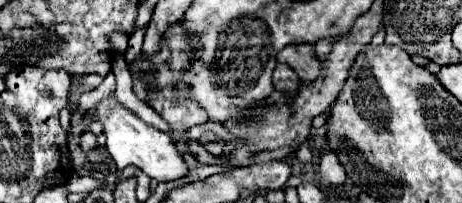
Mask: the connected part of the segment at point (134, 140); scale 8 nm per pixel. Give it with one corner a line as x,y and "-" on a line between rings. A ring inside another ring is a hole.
107,96
101,104
97,104
97,110
91,110
87,116
99,120
103,124
103,132
107,136
107,152
115,160
116,170
104,176
108,182
116,182
120,178
120,173
129,164
137,166
143,170
149,178
157,182
171,182
187,176
189,166
183,160
183,154
177,150
177,144
171,140
169,134
159,132
157,128
145,124
135,112
127,110
123,104
115,100
115,96

